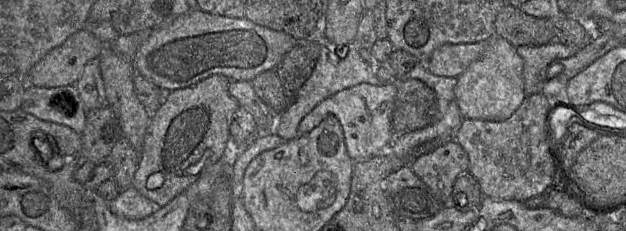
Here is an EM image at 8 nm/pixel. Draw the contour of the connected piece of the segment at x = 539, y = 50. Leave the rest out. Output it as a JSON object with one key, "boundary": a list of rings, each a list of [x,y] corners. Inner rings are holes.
{"boundary":[[[551,42],[542,46],[522,45],[516,51],[523,59],[524,92],[526,96],[541,92],[544,69],[552,62],[569,58],[581,48]]]}

